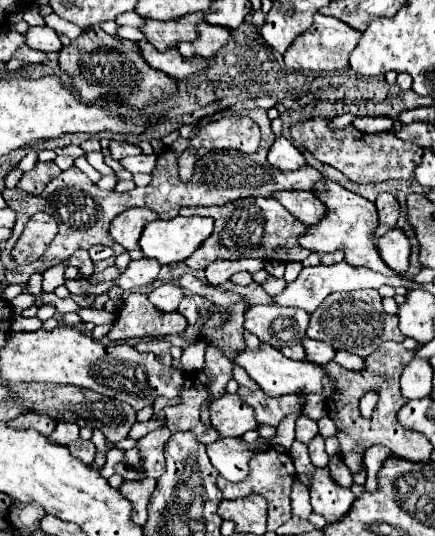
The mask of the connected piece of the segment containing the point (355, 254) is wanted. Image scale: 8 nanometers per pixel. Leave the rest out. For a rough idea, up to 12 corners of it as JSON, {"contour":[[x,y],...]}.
{"contour":[[322,177],[312,193],[326,205],[298,237],[314,253],[342,251],[350,265],[388,277],[372,245],[372,201]]}

